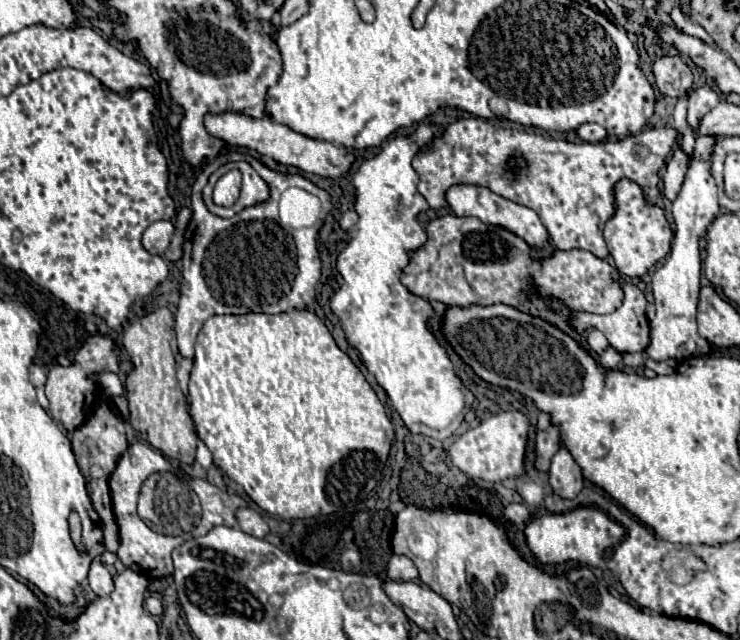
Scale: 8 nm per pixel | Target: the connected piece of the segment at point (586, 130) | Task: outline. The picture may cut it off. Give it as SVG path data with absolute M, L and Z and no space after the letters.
M583 124L577 128L577 136L585 142L601 142L601 140L605 140L607 132L599 124Z

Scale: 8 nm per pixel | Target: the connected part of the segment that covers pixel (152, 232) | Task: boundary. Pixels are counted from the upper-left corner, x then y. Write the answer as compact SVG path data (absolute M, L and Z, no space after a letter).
M159 220L153 222L145 232L143 232L143 246L151 252L151 254L159 254L163 256L163 252L167 250L171 236L173 236L173 222L169 220Z

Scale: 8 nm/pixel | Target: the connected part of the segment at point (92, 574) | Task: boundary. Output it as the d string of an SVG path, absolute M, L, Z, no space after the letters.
M93 558L89 568L89 586L97 596L109 596L113 592L113 578L101 564L101 558Z

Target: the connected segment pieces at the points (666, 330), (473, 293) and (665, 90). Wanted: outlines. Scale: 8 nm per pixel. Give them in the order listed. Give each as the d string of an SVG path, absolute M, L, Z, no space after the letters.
M697 136L689 170L683 182L681 192L673 200L673 218L675 218L675 240L671 244L671 252L657 268L651 278L651 288L655 296L657 316L651 322L651 342L647 346L647 354L653 360L667 358L691 358L713 352L713 346L697 334L697 300L699 300L699 276L701 276L701 258L699 258L699 236L705 234L707 226L719 214L717 204L717 184L711 178L711 154L715 148L715 136Z
M445 214L425 224L427 242L409 254L401 282L415 296L439 300L447 306L469 304L511 304L519 306L533 296L551 296L571 312L611 314L623 302L623 278L605 260L587 250L555 250L543 260L531 258L531 248L523 238L479 222L479 218L459 218Z
M661 56L653 62L655 84L663 96L685 96L693 86L693 72L679 56Z

